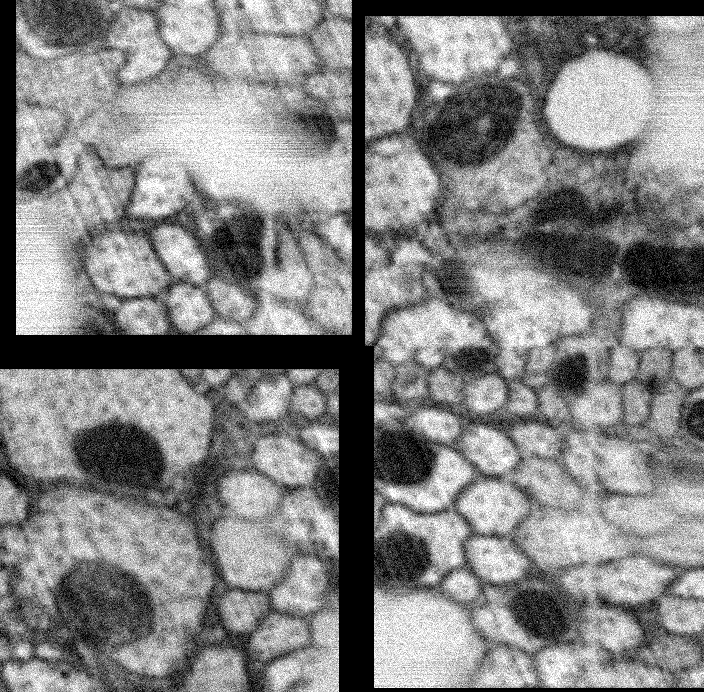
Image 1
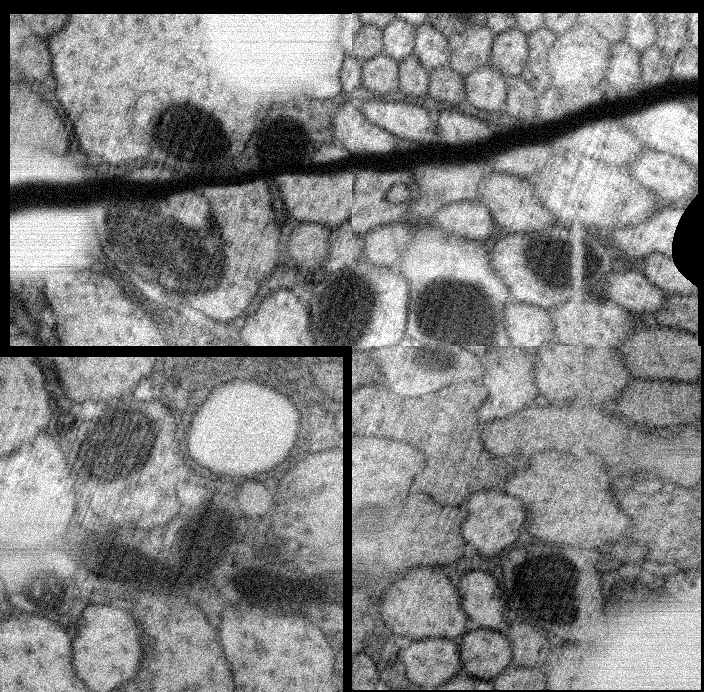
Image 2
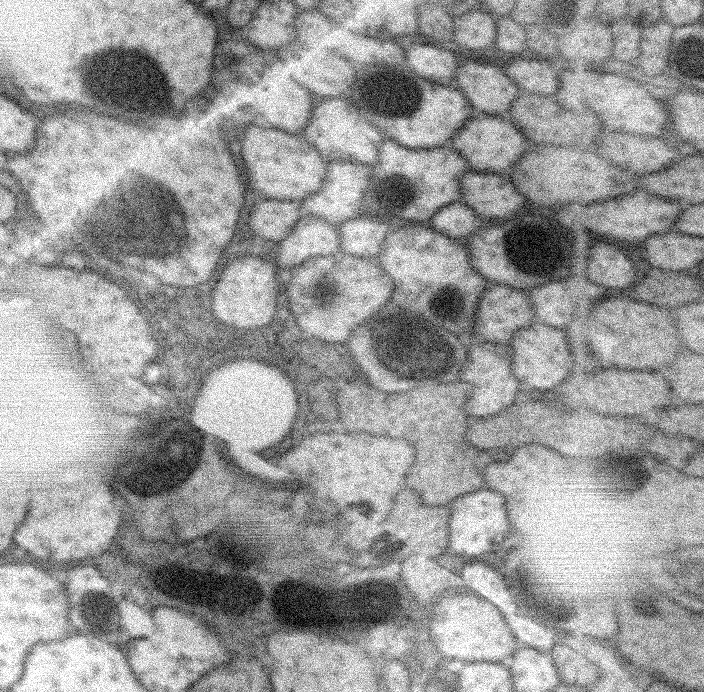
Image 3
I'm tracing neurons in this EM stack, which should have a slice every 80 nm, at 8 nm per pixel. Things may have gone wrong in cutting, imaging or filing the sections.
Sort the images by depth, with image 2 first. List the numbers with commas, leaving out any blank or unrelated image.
2, 3, 1

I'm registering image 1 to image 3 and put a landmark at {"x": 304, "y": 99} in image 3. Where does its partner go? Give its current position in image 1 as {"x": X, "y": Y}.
{"x": 281, "y": 492}

